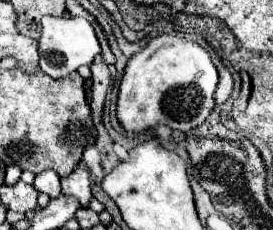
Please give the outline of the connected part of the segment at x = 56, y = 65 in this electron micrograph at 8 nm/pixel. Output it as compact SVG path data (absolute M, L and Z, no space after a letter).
M45 17L41 19L41 39L39 39L39 53L41 53L41 71L47 73L53 79L63 79L69 73L77 71L81 65L91 65L93 59L101 53L99 41L95 37L95 31L91 23L83 17Z

